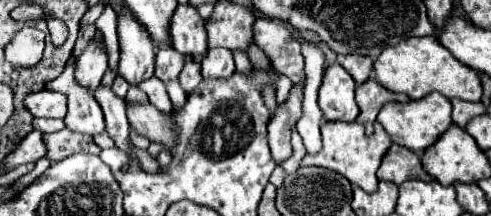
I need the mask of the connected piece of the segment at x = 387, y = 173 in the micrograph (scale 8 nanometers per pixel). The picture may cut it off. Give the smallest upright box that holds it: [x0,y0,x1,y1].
[378,145,434,185]

